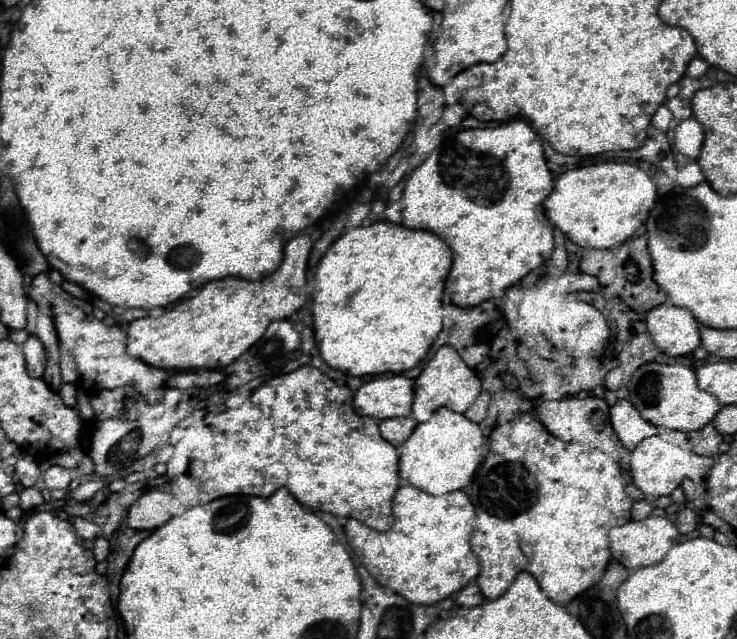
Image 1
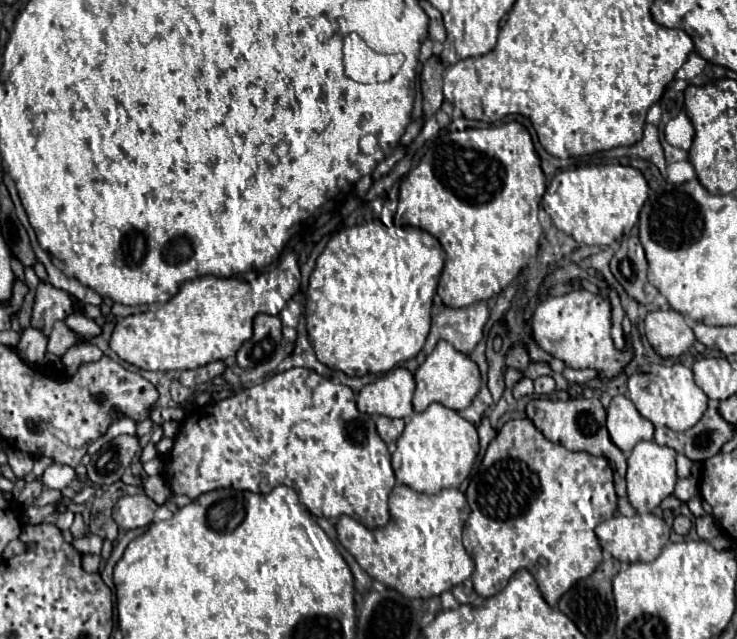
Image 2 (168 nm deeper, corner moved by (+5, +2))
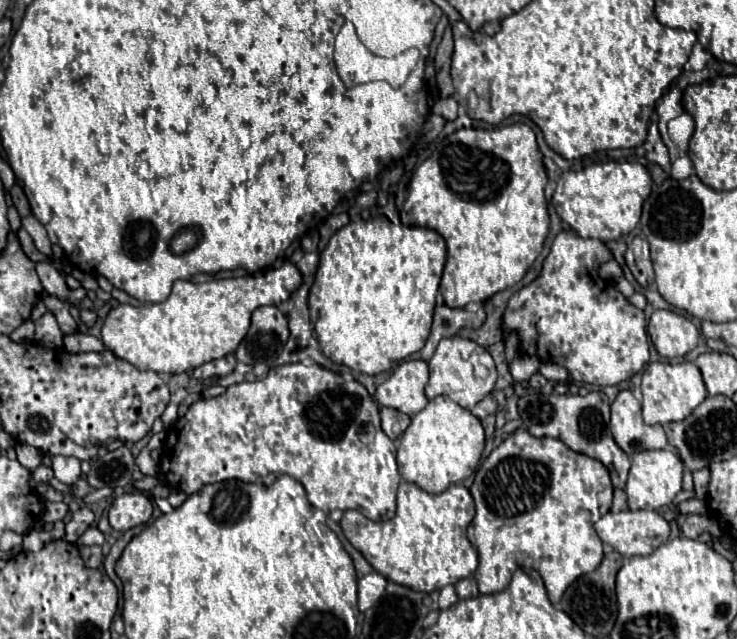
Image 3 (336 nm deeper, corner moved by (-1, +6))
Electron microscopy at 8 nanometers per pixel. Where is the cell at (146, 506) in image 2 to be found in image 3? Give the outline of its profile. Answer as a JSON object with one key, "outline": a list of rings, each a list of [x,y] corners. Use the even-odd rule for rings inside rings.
{"outline":[[[123,493],[111,501],[107,511],[109,525],[115,531],[127,531],[141,523],[147,523],[153,513],[151,501],[143,493]]]}

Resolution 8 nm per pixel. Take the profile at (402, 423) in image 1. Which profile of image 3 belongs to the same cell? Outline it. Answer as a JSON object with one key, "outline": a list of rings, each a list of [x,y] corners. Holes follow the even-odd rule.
{"outline":[[[381,407],[381,427],[389,439],[401,437],[407,425],[409,425],[409,417],[405,413],[399,413],[397,409],[391,407]]]}

